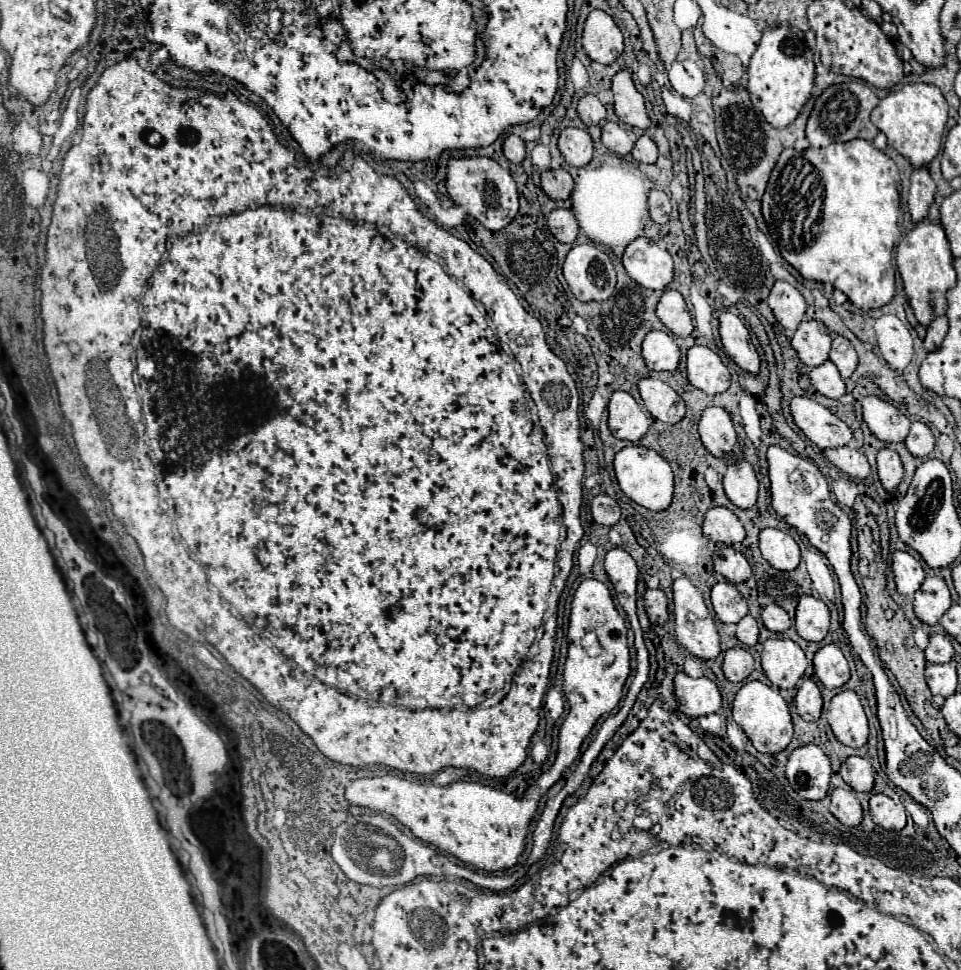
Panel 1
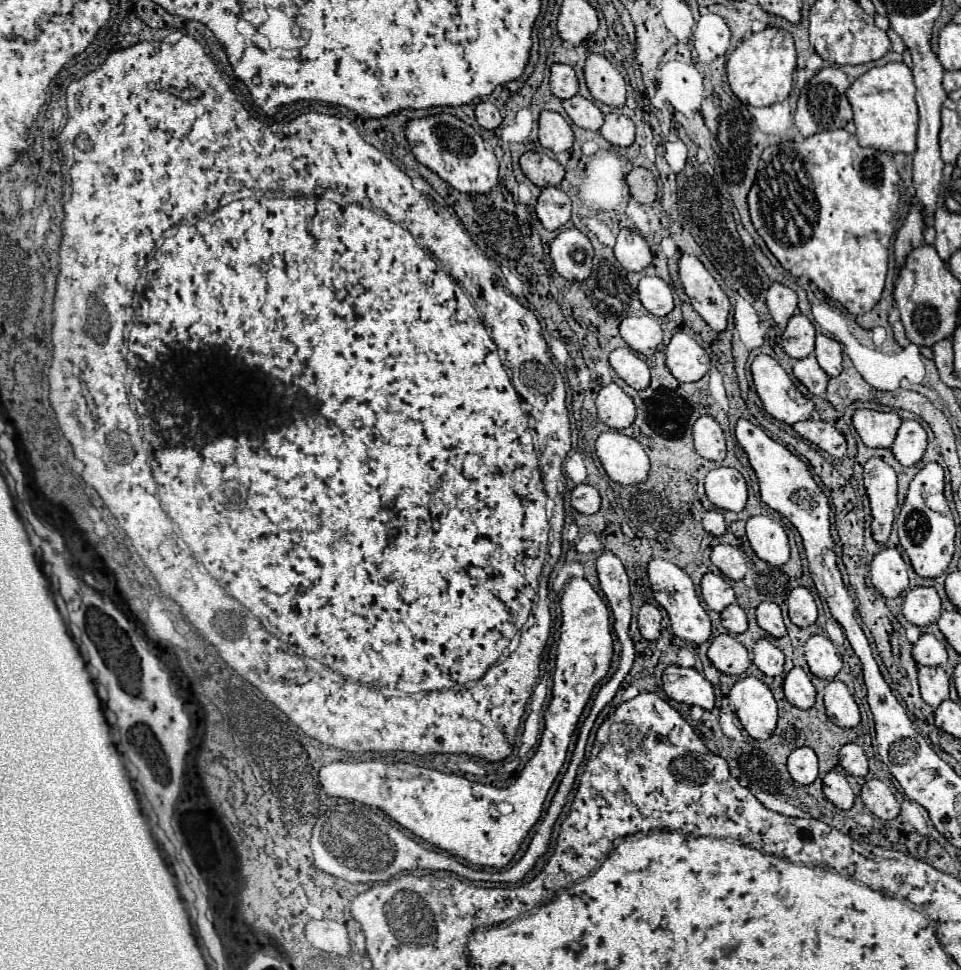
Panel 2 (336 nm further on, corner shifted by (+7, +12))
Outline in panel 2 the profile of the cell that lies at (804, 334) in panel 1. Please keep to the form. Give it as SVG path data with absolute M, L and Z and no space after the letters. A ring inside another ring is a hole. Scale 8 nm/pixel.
M795 313L785 331L783 331L783 349L793 359L805 359L815 349L815 327L813 323L801 315Z

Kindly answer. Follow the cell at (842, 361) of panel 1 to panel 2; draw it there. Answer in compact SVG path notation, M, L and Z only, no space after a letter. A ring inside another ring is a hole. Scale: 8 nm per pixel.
M817 335L813 353L829 377L839 375L839 371L843 369L843 347L835 337Z

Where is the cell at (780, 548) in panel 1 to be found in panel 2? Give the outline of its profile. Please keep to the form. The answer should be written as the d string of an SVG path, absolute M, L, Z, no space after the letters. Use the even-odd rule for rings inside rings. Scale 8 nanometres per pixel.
M749 517L747 521L747 539L763 561L771 565L783 565L789 559L789 539L785 529L775 523L771 517Z

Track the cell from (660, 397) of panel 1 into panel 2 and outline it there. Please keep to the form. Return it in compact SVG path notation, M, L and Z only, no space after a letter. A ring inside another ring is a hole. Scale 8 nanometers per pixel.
M615 349L609 355L609 363L615 369L615 373L633 389L643 391L649 387L651 381L651 373L649 367L643 359L637 357L637 353L633 353L631 349Z

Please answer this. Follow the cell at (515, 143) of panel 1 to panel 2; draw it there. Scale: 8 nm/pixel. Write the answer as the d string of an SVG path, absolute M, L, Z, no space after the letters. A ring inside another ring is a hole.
M479 103L475 107L475 117L477 117L477 123L489 131L495 131L499 125L501 125L501 113L499 109L493 105L493 103Z

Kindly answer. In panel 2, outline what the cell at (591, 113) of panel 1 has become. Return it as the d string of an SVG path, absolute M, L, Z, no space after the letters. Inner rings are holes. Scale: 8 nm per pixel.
M561 63L551 67L549 87L551 87L551 93L563 101L579 93L579 81L575 77L575 71L569 65L561 65Z

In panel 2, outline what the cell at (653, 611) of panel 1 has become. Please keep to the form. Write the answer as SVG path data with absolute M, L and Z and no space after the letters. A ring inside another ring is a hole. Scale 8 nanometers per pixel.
M645 603L641 609L639 609L639 631L645 639L649 641L655 641L659 639L659 633L661 633L661 611L651 605L651 603Z

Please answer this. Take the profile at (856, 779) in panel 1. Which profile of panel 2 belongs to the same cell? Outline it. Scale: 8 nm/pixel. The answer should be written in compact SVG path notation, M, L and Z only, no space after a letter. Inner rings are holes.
M849 743L849 745L841 747L839 763L853 777L865 777L867 775L867 757L861 751L861 747L855 745L855 743Z

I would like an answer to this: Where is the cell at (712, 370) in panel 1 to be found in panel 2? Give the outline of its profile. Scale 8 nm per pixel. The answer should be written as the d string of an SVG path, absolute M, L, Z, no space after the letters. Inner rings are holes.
M675 333L665 355L669 371L683 383L699 381L709 371L707 351L687 333Z

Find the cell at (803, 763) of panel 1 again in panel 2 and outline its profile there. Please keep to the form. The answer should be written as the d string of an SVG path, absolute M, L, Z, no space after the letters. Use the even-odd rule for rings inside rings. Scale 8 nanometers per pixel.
M799 747L789 755L789 775L799 785L811 785L817 779L817 755L811 747Z

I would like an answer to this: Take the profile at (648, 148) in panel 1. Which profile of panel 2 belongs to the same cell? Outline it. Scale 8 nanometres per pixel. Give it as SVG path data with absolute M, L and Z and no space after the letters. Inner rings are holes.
M605 115L605 123L601 127L603 137L617 147L629 147L635 141L635 123L627 115Z

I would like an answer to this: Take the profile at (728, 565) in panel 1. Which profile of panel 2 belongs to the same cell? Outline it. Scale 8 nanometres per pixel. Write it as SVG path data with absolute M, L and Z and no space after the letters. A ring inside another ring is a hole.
M721 543L721 545L715 545L713 551L711 551L711 563L715 567L719 567L719 571L733 579L733 581L739 581L745 577L745 571L747 571L747 561L743 557L743 553L733 547L733 545L727 545L727 543Z

